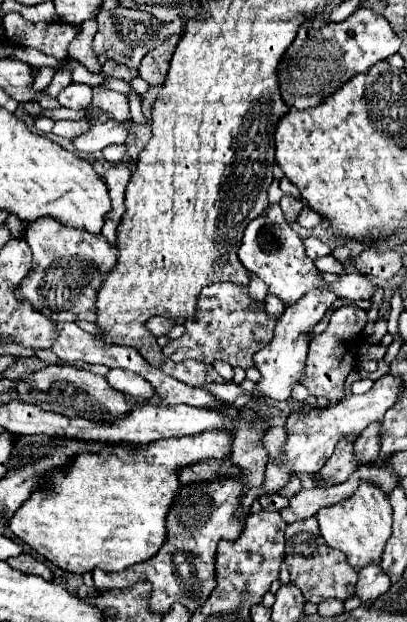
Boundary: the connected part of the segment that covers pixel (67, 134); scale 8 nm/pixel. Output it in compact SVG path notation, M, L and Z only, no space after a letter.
M83 119L83 121L57 121L55 127L53 127L53 133L59 135L59 137L63 137L63 139L73 141L73 139L79 137L81 133L85 133L89 127L91 127L91 125L85 123L85 119Z

